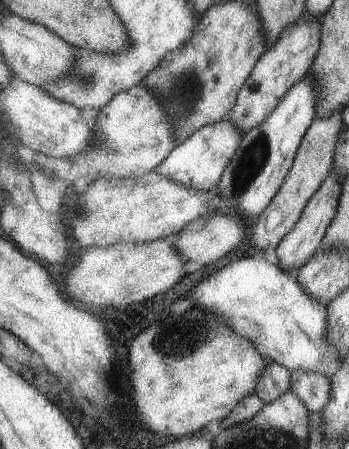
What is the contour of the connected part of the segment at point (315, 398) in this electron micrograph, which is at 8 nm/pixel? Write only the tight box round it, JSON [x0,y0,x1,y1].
[289,370,330,413]

